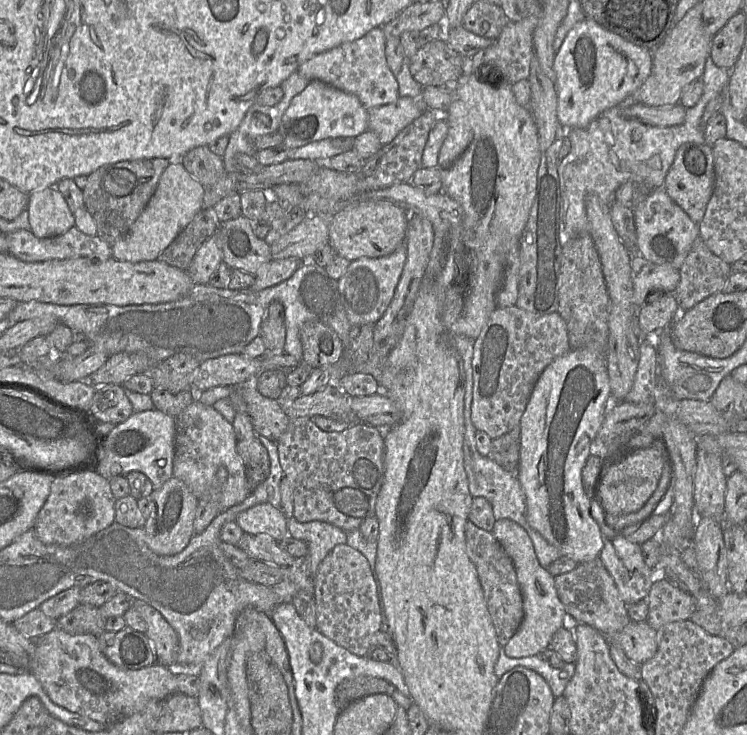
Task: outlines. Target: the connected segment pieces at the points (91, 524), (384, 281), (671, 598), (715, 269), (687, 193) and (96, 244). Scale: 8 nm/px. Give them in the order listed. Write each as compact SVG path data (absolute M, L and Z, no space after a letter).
M96 471L52 478L50 494L32 530L41 542L48 545L70 546L83 542L115 522L115 501L109 480Z
M406 245L393 253L377 257L361 257L350 262L346 272L337 279L338 290L347 318L352 326L375 324L390 305L407 259Z
M656 575L646 600L649 608L647 621L656 631L668 623L688 620L696 610L693 596L661 575Z
M700 236L697 237L679 268L680 280L672 293L681 311L723 291L731 272L731 265L715 255Z
M688 142L676 151L673 163L666 175L663 189L696 223L705 214L715 183L714 157L712 147L706 144Z
M72 227L66 233L51 238L38 238L30 230L24 229L5 234L5 238L8 244L8 254L27 263L80 257L97 261L105 261L112 258L112 248L108 243L102 241L98 235L86 235L76 227Z

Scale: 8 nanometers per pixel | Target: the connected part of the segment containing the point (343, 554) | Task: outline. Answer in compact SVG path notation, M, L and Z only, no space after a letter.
M347 543L336 545L321 561L314 579L317 629L357 656L366 656L371 638L381 629L378 585L365 556Z

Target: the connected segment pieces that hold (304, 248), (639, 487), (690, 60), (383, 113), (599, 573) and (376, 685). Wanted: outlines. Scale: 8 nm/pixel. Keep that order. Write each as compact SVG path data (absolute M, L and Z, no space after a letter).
M309 215L289 233L270 245L272 258L307 259L322 246L329 245L329 217Z
M656 446L641 450L611 465L606 470L599 487L604 513L623 515L640 510L655 491L664 470L665 458Z
M699 1L678 23L674 24L664 40L651 51L652 71L632 95L636 103L655 107L680 104L683 89L702 78L706 61L710 57L713 38L705 29L702 10Z
M405 96L392 104L368 108L368 130L375 132L383 145L387 144L426 108L430 109L420 98Z
M599 558L579 563L572 571L555 576L554 583L568 618L575 623L591 625L603 635L614 635L630 622L626 604Z
M359 676L342 681L336 688L335 700L342 711L354 700L370 694L384 693L392 696L396 688L387 680L373 676Z

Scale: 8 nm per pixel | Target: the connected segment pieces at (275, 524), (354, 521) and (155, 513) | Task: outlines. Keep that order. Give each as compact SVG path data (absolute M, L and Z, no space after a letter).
M270 503L258 504L240 513L236 523L245 533L266 534L276 541L290 536L287 517Z
M311 418L291 419L277 441L279 460L293 496L293 517L299 522L323 521L344 532L359 530L362 522L375 516L377 496L384 482L384 433L366 423L353 423L340 432L321 430Z
M174 476L160 489L154 490L150 499L153 501L153 509L144 526L147 546L160 556L173 556L182 552L194 535L193 525L198 499Z

